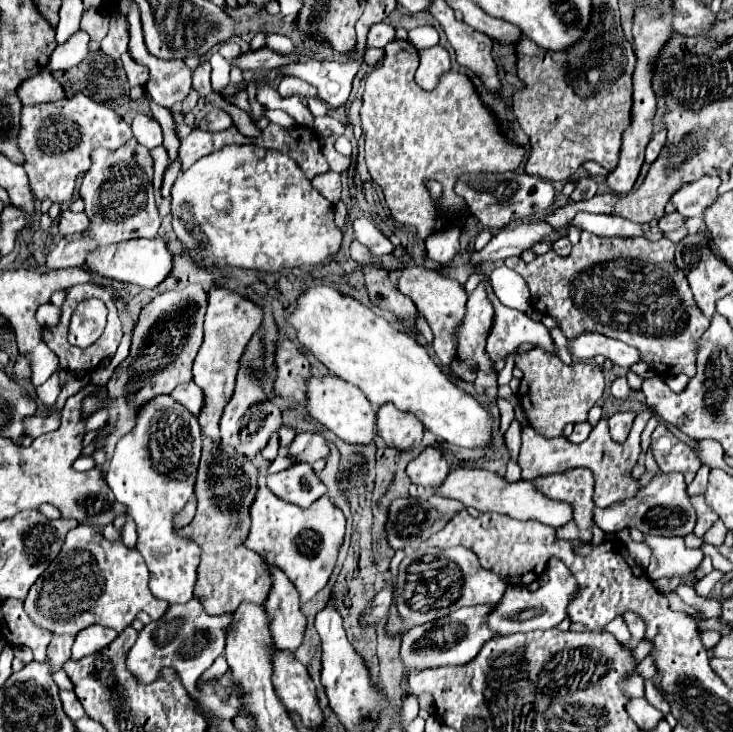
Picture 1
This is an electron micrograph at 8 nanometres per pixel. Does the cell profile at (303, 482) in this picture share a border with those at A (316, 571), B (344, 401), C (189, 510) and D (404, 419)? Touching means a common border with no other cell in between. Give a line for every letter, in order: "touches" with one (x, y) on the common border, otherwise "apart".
A: touches (291, 502)
B: apart
C: apart
D: apart

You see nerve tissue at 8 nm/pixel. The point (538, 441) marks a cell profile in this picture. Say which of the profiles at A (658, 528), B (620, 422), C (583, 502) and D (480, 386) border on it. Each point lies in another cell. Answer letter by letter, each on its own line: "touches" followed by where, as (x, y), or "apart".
A: touches (631, 497)
B: touches (627, 435)
C: touches (572, 468)
D: apart

